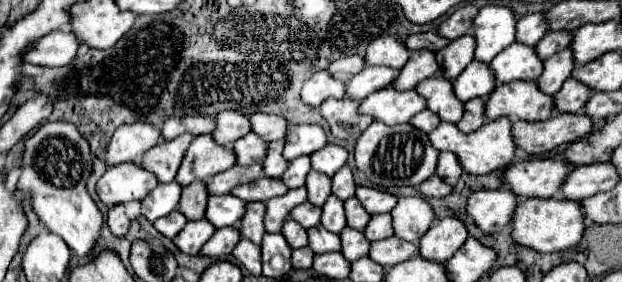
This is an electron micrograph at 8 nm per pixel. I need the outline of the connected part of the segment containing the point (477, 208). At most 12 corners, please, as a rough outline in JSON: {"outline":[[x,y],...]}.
{"outline":[[500,187],[468,197],[466,213],[482,233],[512,219],[516,195]]}

